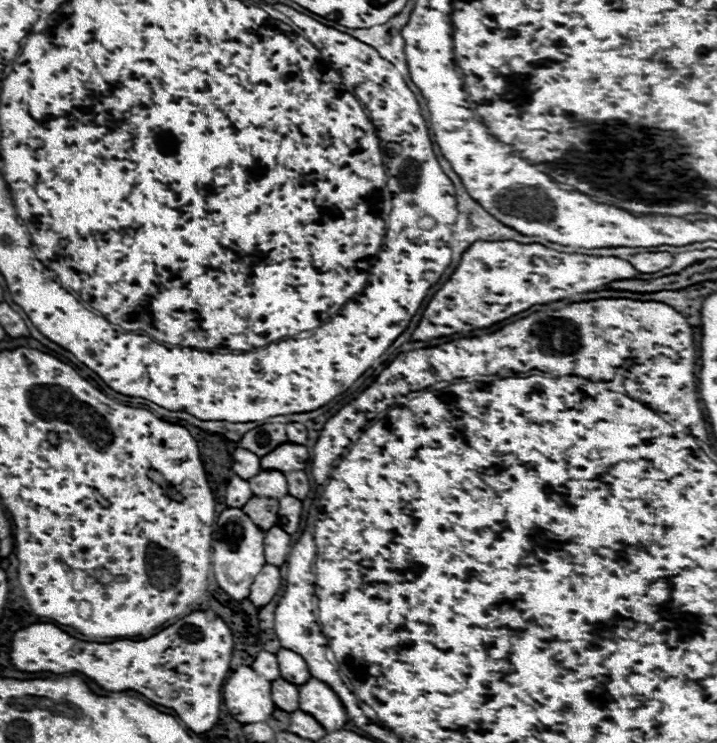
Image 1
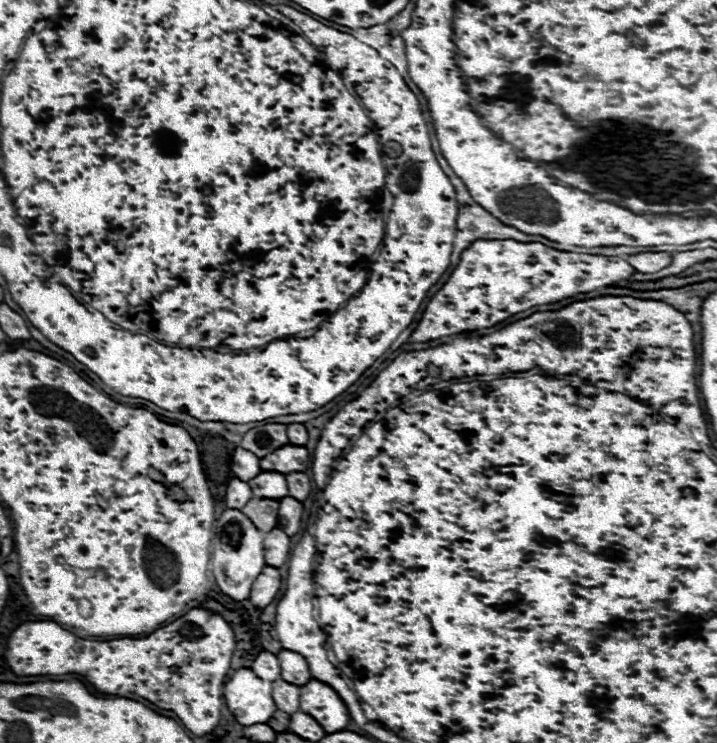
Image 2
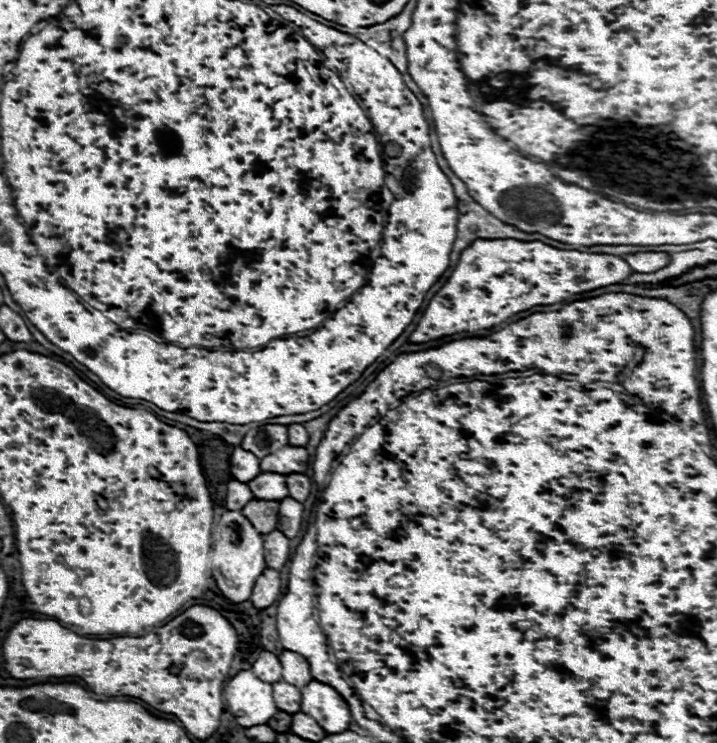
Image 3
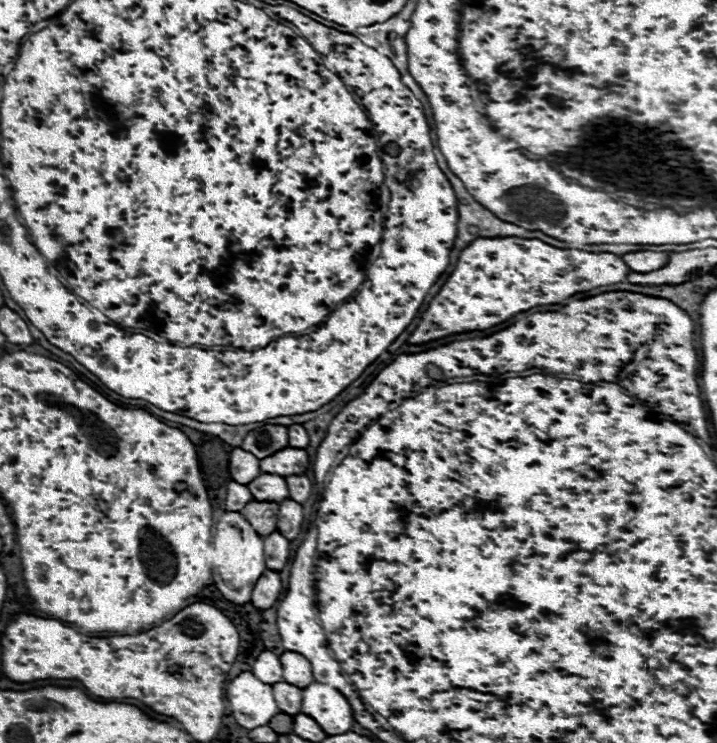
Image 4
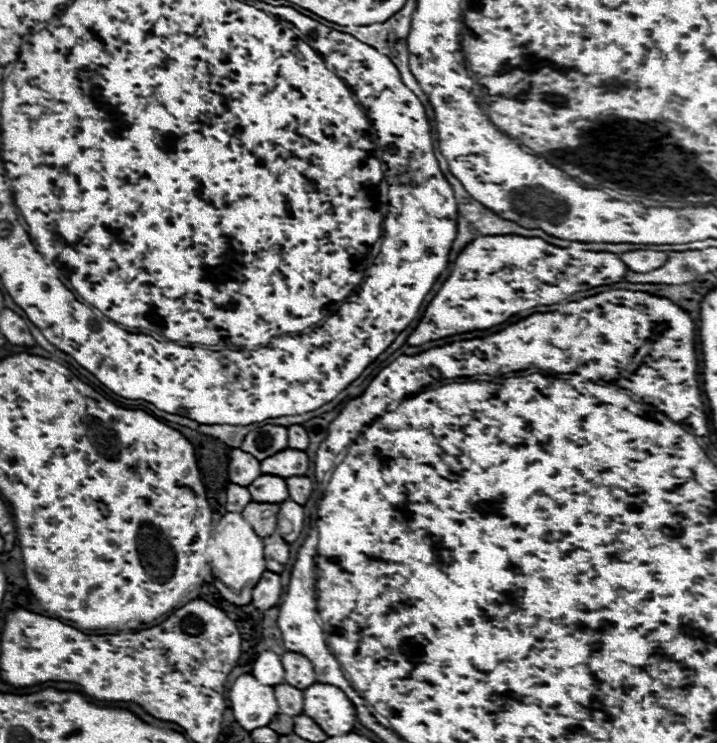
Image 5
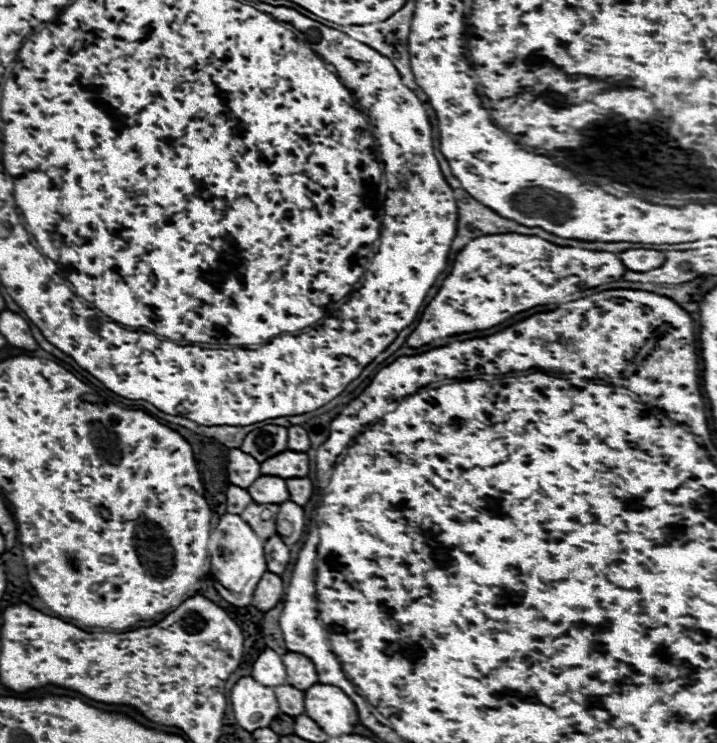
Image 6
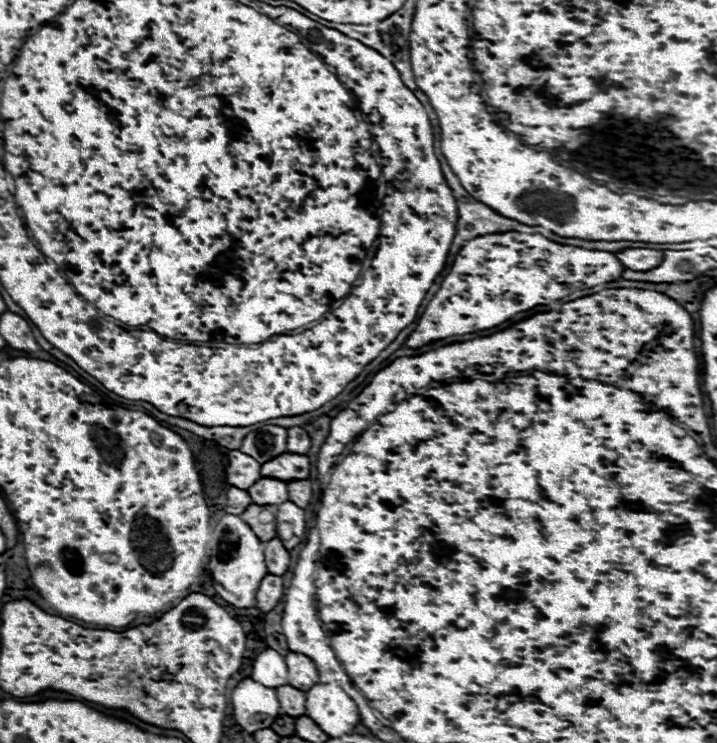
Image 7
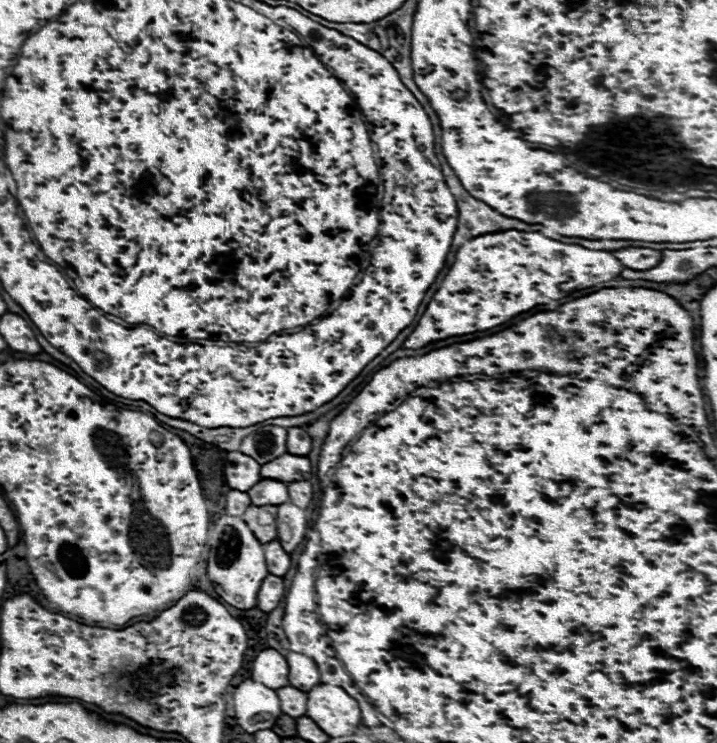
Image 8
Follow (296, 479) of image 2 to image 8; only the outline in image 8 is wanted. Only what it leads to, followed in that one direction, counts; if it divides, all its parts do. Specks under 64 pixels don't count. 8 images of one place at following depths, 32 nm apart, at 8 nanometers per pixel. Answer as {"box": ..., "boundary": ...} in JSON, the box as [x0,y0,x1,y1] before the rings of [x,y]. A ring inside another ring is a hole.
{"box":[288,480,312,508],"boundary":[[[308,480],[292,482],[292,484],[288,484],[288,494],[290,494],[290,502],[306,508],[312,500],[312,484]]]}

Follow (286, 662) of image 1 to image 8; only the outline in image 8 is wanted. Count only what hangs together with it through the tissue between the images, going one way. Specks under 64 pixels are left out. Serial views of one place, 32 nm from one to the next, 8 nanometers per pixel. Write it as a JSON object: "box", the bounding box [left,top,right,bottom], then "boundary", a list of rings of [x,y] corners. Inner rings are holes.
{"box":[286,652,320,692],"boundary":[[[290,652],[286,656],[286,660],[288,660],[288,668],[290,668],[290,674],[288,674],[290,686],[294,686],[302,692],[310,692],[316,684],[320,684],[320,670],[312,658]]]}

